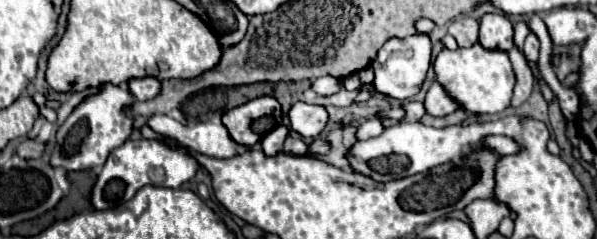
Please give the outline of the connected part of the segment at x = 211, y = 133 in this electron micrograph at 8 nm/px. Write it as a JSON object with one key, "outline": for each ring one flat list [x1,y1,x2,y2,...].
{"outline":[[153,115,149,117,149,127,161,135,167,135,171,139,177,139,183,147,189,147,197,153,227,159,237,155,235,141,231,139,227,127,219,121,209,120,207,123,195,123,195,125,181,125,179,121,167,117,167,115]]}

